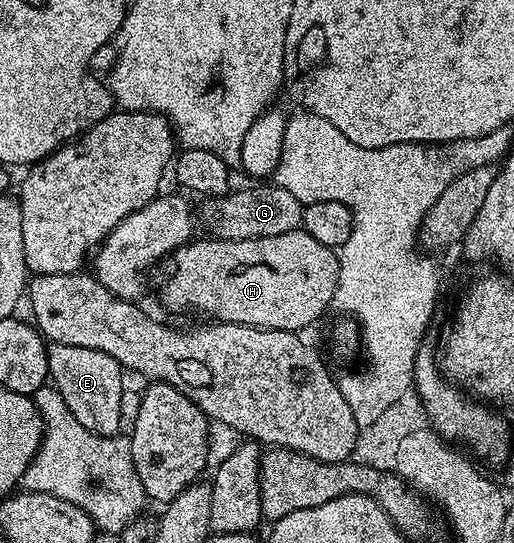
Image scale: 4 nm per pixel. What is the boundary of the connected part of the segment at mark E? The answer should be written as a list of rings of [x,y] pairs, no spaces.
[[[49,343],[48,356],[49,381],[63,397],[68,410],[72,412],[84,428],[101,438],[117,435],[122,426],[122,374],[124,367],[108,352],[96,348],[76,348],[76,344]]]

